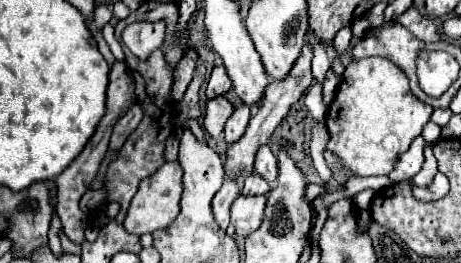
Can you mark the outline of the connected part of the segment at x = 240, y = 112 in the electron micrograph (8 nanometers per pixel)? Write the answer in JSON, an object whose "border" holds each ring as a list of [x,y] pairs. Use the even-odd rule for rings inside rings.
{"border":[[[245,104],[235,108],[235,112],[231,114],[231,118],[225,124],[225,140],[227,142],[237,142],[245,134],[249,118],[251,118],[251,112],[249,112],[249,108]]]}

